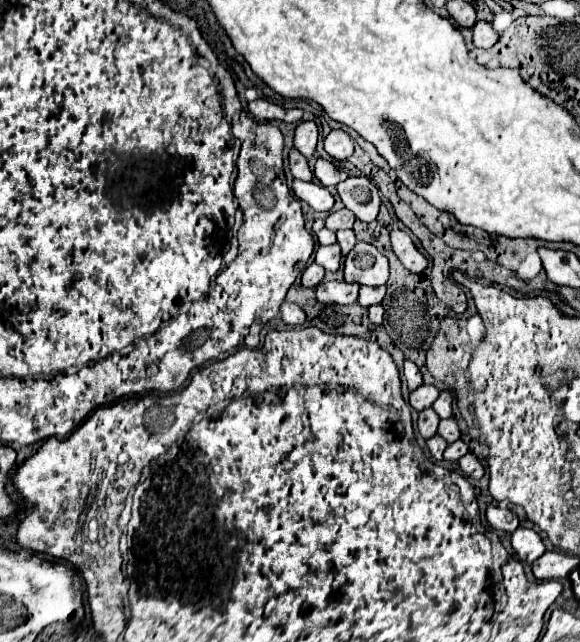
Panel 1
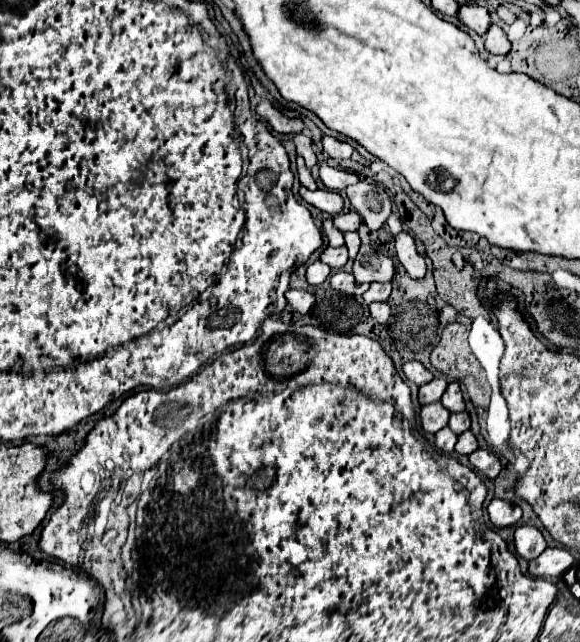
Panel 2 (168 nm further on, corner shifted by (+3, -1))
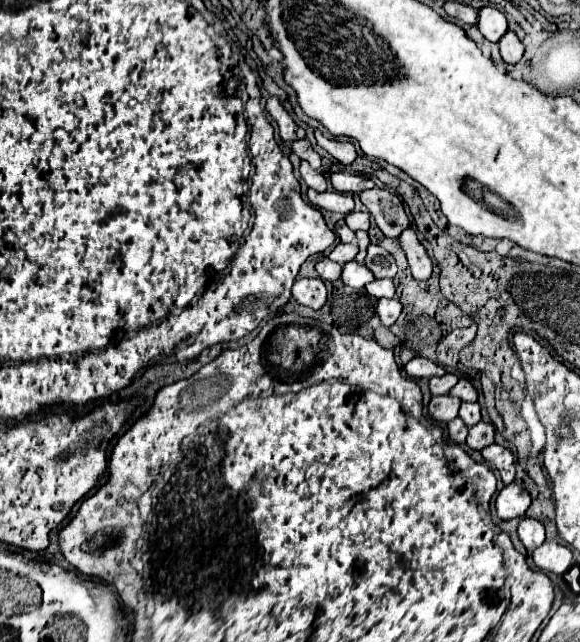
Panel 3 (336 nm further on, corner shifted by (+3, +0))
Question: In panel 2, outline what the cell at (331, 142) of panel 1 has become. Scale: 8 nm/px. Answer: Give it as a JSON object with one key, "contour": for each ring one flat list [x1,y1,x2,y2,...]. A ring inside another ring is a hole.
{"contour":[[323,137,323,149,331,159,349,159,353,153,353,147,345,141,339,141,335,137]]}

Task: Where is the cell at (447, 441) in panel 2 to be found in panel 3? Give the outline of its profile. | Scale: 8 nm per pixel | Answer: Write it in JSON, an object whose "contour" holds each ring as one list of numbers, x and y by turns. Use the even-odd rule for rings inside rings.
{"contour":[[455,418,447,424,447,438,455,444,465,444,465,438,467,438,467,426,463,424,461,418]]}

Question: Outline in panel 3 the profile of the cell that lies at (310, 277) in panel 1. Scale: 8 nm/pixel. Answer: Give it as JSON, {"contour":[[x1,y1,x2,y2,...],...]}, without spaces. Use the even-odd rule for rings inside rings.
{"contour":[[323,258,323,260,319,260,319,262,315,264,315,270,317,270,317,274,319,274,321,280,335,282,335,280,339,280,343,266,337,264,337,262,331,262,329,258]]}

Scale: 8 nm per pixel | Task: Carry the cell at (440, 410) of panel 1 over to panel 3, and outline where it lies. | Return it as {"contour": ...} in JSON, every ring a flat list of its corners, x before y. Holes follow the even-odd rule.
{"contour":[[465,376,459,378,459,382,449,390,449,394,457,396,461,402,477,402,477,390]]}

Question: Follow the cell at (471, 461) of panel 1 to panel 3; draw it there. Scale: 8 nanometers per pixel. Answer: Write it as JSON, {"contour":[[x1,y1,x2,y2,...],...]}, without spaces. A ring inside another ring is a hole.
{"contour":[[491,444,491,446,481,450,481,456,489,466,493,466,499,472,503,484,513,482,513,478,515,478,515,464,513,464,515,458,513,458,511,450,507,450,503,446,497,446,497,444]]}

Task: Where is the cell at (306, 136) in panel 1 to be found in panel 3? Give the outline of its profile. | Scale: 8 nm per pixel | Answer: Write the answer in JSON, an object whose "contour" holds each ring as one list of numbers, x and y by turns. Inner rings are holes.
{"contour":[[307,138,293,142,293,152,295,152,301,160,307,160,307,162,311,164,311,168,315,168,315,170,321,168,321,156,311,148,311,144,309,144]]}

